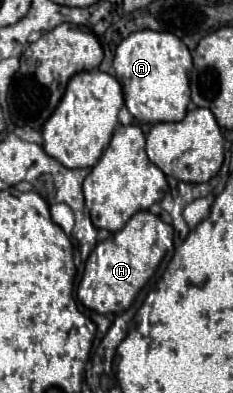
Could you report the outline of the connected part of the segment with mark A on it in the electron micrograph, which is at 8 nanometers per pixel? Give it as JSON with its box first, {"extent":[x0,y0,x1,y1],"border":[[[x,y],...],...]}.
{"extent":[113,30,193,122],"border":[[[139,30],[129,34],[115,50],[113,68],[123,86],[125,106],[139,122],[179,122],[189,106],[189,70],[193,58],[189,48],[171,32]]]}

